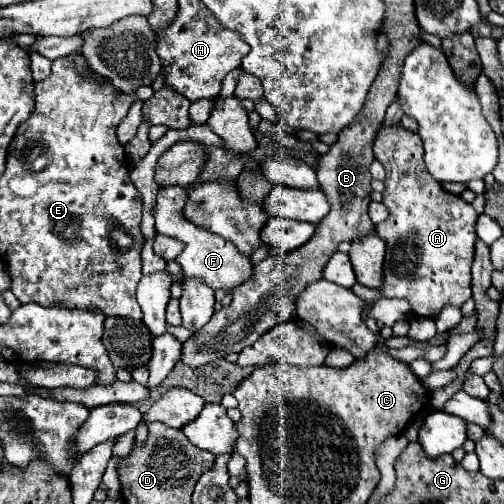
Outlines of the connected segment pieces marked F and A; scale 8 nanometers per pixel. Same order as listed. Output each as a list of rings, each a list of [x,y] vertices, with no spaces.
[[[179,185],[161,187],[159,193],[157,193],[157,205],[155,205],[155,211],[153,211],[157,233],[175,237],[185,245],[181,255],[175,259],[175,263],[179,263],[181,269],[183,269],[183,277],[185,279],[201,279],[211,289],[219,289],[219,287],[235,289],[237,285],[247,281],[251,277],[251,259],[241,255],[233,247],[233,243],[227,243],[227,239],[207,231],[205,227],[195,227],[195,223],[191,223],[183,215],[185,203],[187,203],[187,189],[179,187]]]
[[[381,127],[379,135],[373,145],[375,159],[385,167],[385,191],[383,203],[389,209],[387,221],[379,223],[375,229],[379,235],[385,235],[389,241],[387,255],[385,255],[385,281],[381,293],[385,297],[405,299],[411,305],[411,311],[419,317],[437,317],[445,305],[461,307],[471,297],[471,263],[473,263],[473,249],[475,249],[475,223],[477,213],[471,203],[465,203],[461,197],[443,191],[441,183],[429,175],[423,163],[423,143],[417,133],[397,127]]]

